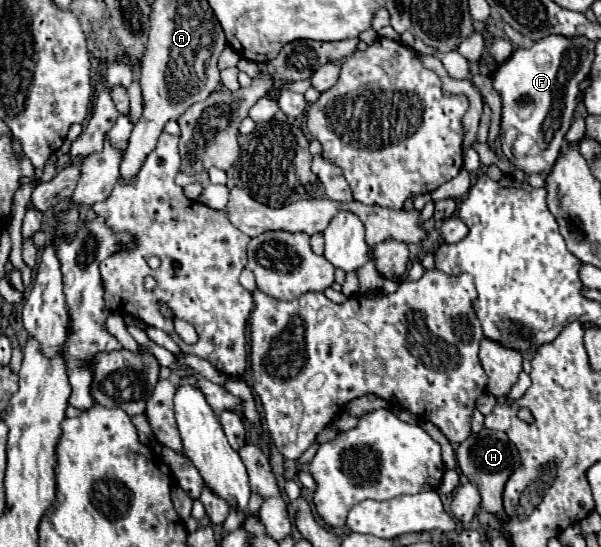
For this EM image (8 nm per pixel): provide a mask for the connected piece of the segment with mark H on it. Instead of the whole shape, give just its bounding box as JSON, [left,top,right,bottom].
[456,429,520,517]

